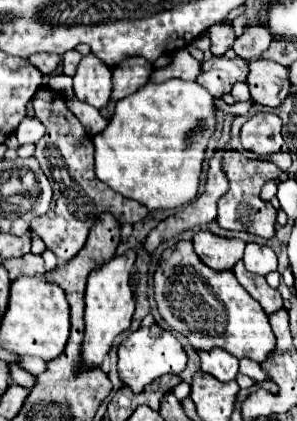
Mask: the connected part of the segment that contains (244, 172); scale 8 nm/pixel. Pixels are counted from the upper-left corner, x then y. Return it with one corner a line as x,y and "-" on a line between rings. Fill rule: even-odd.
227,151
223,155
223,171
225,171
227,179
229,179
229,191
217,203
217,209
219,209
217,223
223,229
247,231
247,233
259,235
263,239
271,239
275,235
277,211
269,201
263,201
259,197
259,193
261,193
261,187
265,185
265,181
277,179
281,175
281,171
275,165
273,167
269,165
269,169
263,169
263,167
265,167
265,161
247,159
243,155
239,155
237,151

